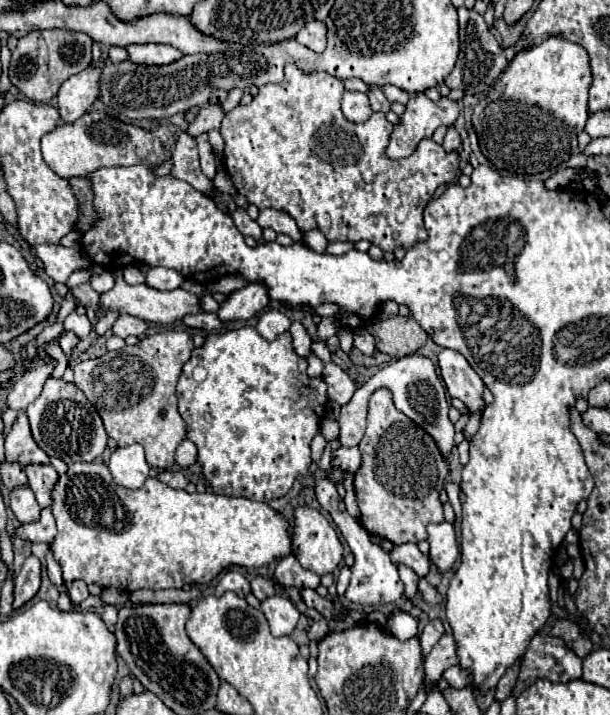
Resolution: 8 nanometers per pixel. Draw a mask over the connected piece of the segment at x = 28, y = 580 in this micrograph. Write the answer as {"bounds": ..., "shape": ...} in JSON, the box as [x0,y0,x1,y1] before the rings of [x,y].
{"bounds":[13,555,41,609],"shape":[[[29,555],[19,571],[19,575],[15,577],[15,601],[13,601],[13,609],[19,609],[23,603],[27,603],[41,585],[41,563],[35,555]]]}

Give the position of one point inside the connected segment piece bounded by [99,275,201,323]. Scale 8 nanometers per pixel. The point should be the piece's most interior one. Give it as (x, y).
(141, 301)

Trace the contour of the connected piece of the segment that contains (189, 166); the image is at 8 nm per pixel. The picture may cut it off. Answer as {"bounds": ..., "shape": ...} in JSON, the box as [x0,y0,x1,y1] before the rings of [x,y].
{"bounds":[171,133,215,195],"shape":[[[181,133],[171,159],[173,159],[173,171],[171,171],[173,177],[187,181],[189,185],[193,185],[197,191],[201,191],[205,195],[215,193],[213,181],[209,177],[205,177],[201,171],[197,143],[193,137],[189,137],[187,133]]]}

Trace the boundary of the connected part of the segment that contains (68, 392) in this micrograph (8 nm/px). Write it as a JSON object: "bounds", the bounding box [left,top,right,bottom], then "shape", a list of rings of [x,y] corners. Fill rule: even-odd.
{"bounds":[27,379,107,465],"shape":[[[47,379],[41,395],[27,407],[27,417],[31,425],[31,435],[35,443],[49,455],[59,457],[67,465],[71,463],[91,463],[107,447],[107,433],[103,421],[95,407],[87,401],[81,389],[73,383],[65,383],[63,379]]]}

